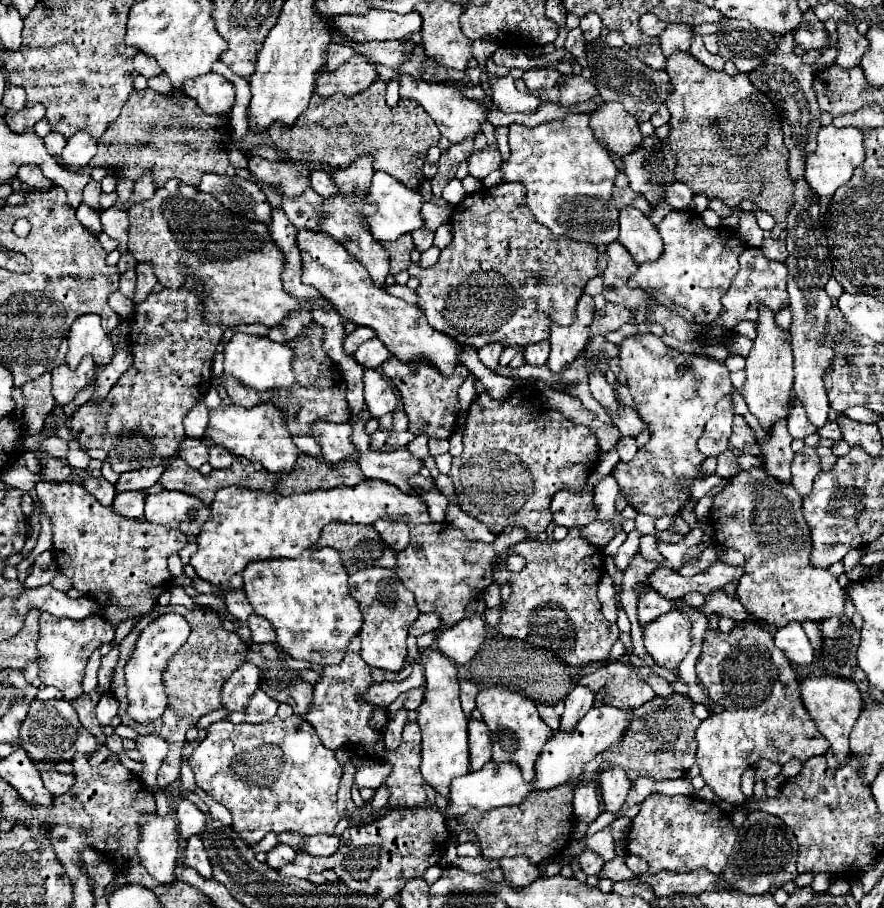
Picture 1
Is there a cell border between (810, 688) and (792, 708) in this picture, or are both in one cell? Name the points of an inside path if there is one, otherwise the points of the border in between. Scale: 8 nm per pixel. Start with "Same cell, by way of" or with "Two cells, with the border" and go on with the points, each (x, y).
Two cells, with the border (800, 682), (802, 702), (806, 710), (810, 712), (816, 728), (826, 738), (827, 743), (829, 743), (829, 748)

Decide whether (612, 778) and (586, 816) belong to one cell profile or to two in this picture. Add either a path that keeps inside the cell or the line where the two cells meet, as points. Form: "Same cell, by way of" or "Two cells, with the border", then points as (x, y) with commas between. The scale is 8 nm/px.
Two cells, with the border (596, 778), (599, 782), (601, 790), (600, 800), (602, 801), (602, 810)

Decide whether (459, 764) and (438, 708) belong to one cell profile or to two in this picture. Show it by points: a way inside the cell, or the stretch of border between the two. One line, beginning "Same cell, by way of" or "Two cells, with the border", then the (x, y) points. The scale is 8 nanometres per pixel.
Same cell, by way of (451, 768)

